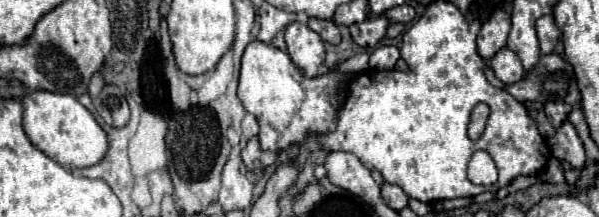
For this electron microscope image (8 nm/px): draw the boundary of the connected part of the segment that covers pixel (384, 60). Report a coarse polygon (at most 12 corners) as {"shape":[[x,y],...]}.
{"shape":[[397,46],[371,52],[371,70],[389,70],[399,60]]}

